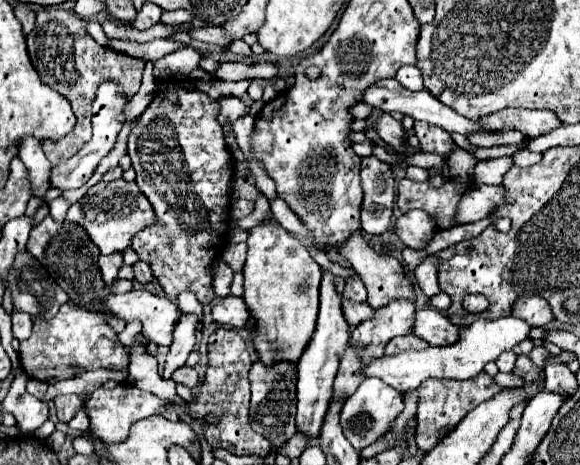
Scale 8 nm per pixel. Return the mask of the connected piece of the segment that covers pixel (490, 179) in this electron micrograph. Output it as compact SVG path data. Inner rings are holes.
M513 155L479 161L475 167L475 181L485 185L499 185L505 171L509 171L511 165L513 165Z

